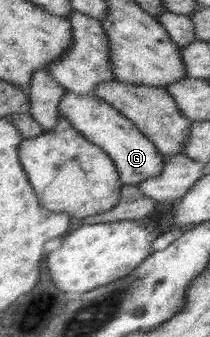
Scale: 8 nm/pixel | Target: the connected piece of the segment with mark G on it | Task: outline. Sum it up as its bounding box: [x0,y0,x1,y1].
[58,91,164,185]

